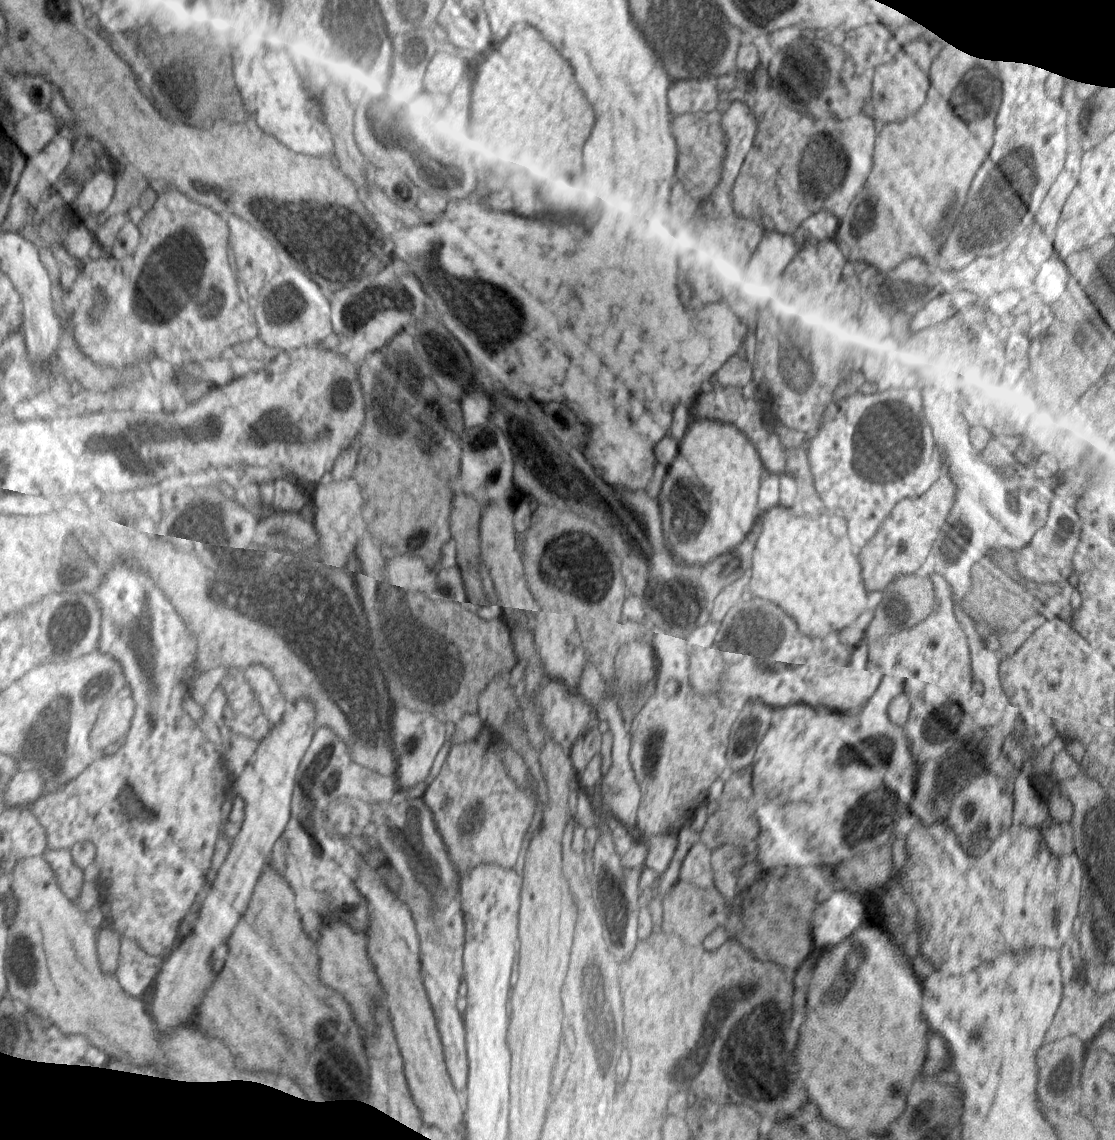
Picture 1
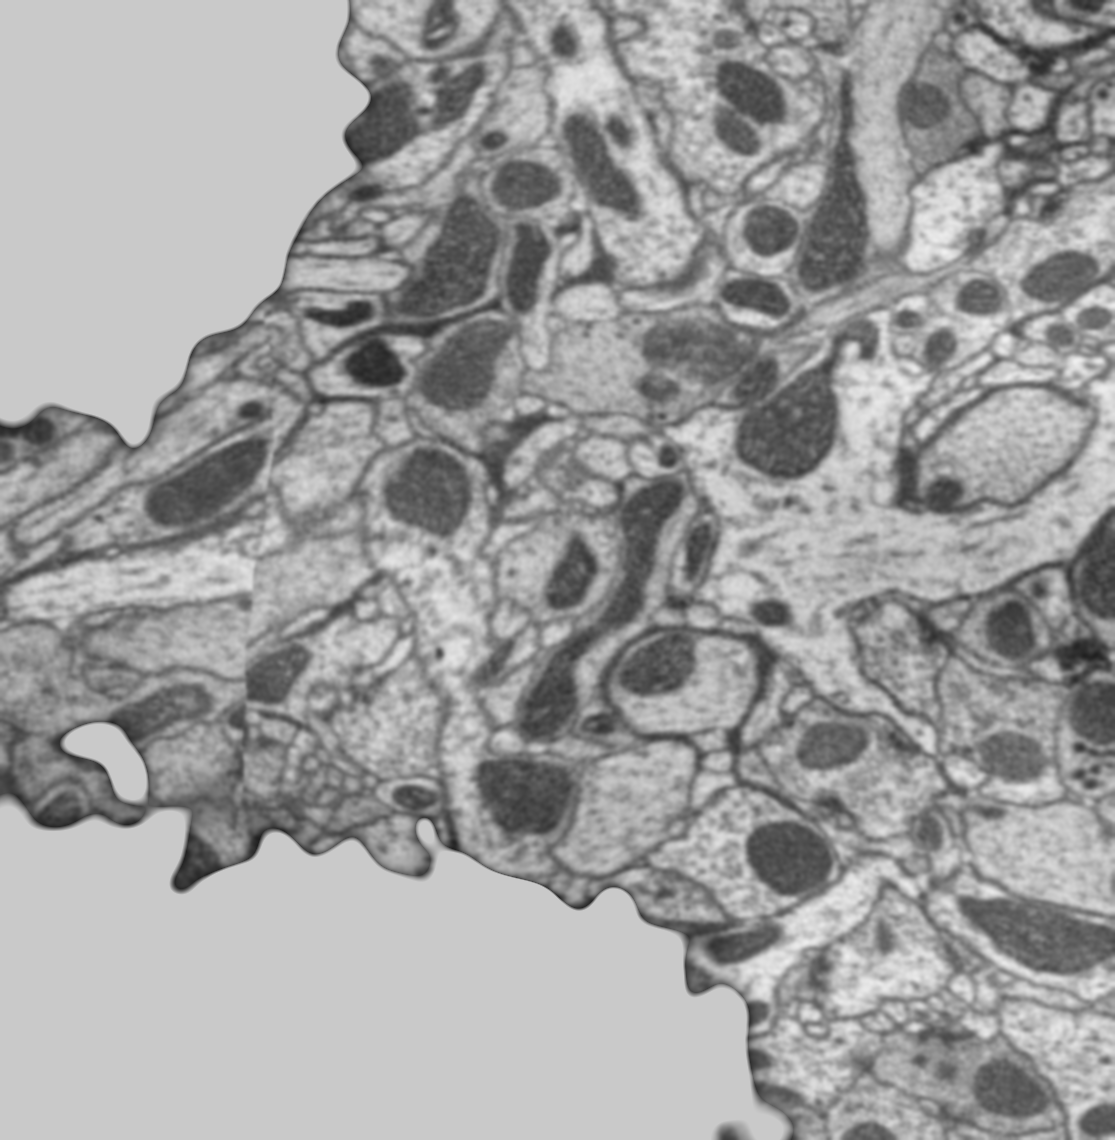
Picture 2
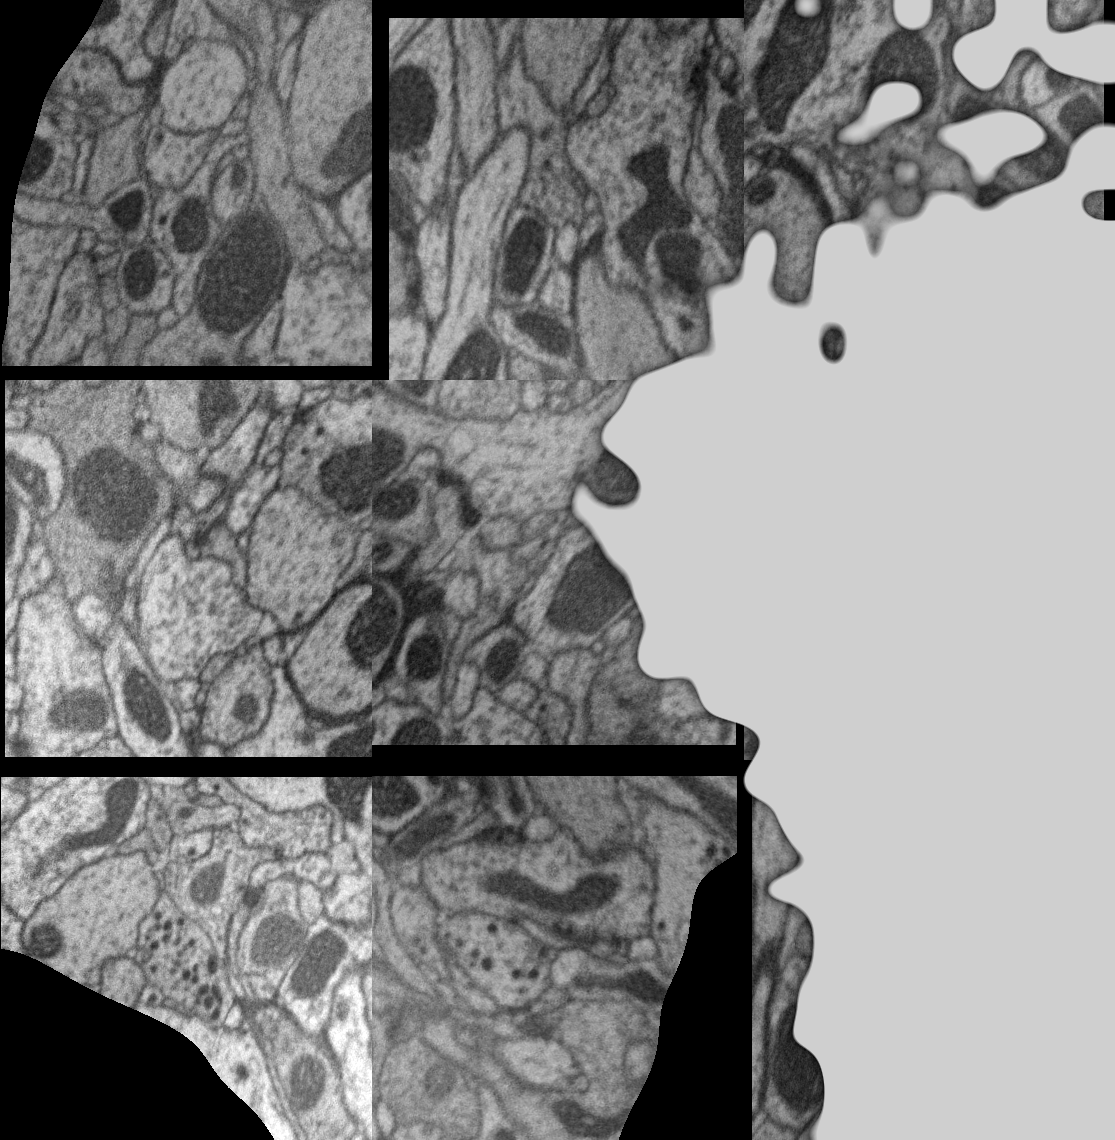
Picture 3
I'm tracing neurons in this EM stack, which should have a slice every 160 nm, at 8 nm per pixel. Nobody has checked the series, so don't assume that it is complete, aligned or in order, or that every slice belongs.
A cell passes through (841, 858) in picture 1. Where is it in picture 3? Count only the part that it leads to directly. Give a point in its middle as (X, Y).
(335, 317)

